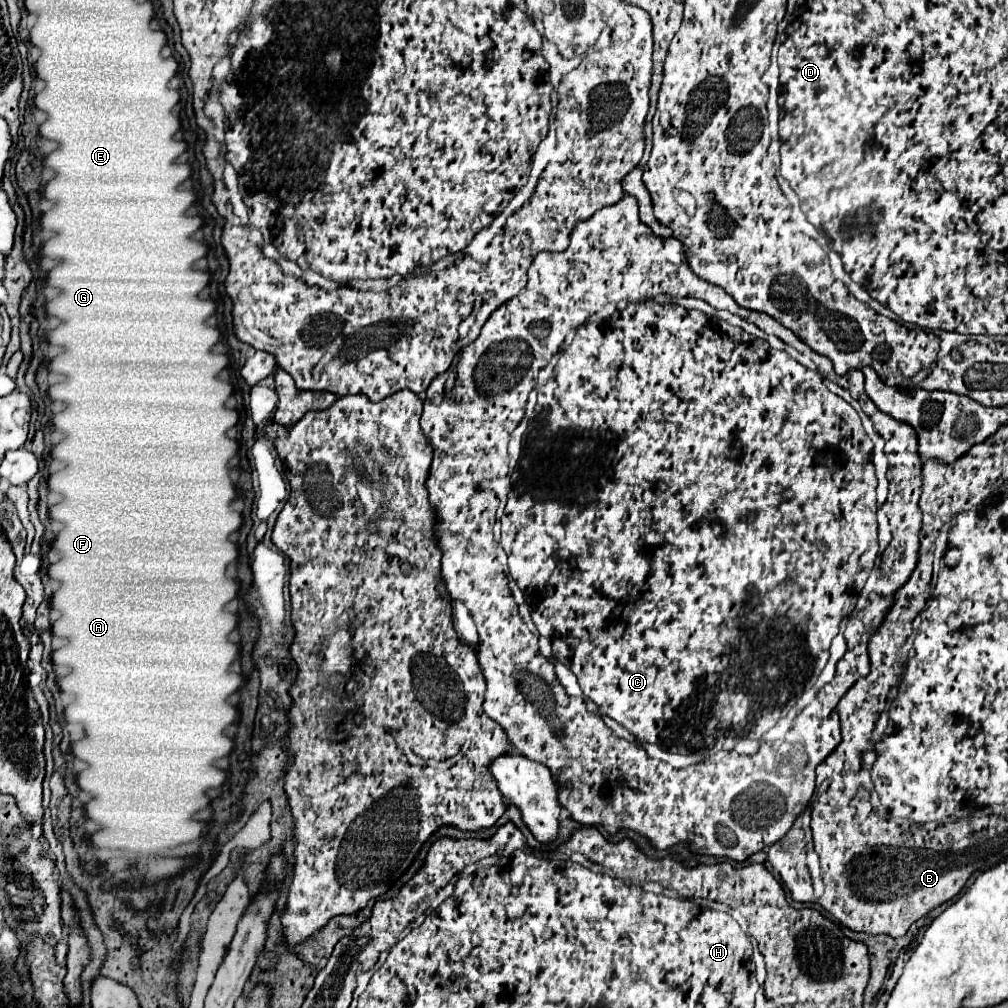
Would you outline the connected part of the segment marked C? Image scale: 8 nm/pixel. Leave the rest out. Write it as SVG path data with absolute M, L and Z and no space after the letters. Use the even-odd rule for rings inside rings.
M625 195L625 197L623 197L623 199L621 199L621 201L619 201L619 203L615 203L615 205L611 205L611 207L603 207L603 209L599 209L599 211L597 211L597 213L595 213L595 215L593 215L593 217L589 217L589 219L587 219L587 221L581 221L581 223L577 223L577 225L575 225L575 229L573 229L573 233L571 233L571 237L569 237L569 239L571 239L571 243L569 243L569 247L567 247L567 249L565 249L565 251L563 251L563 253L539 253L539 255L537 255L537 257L535 257L535 259L533 259L533 263L531 263L531 269L529 269L529 281L527 281L527 287L525 287L525 289L523 289L523 293L519 293L519 295L517 295L517 297L513 297L513 299L511 299L511 301L507 301L507 305L501 305L501 307L499 307L499 309L497 309L497 311L495 311L495 313L491 313L491 317L489 317L489 319L487 319L487 323L485 323L485 325L483 325L483 329L481 329L481 333L479 333L479 337L477 337L477 339L475 339L475 341L473 341L473 343L469 343L469 345L467 345L467 347L463 347L463 349L461 349L461 353L459 353L459 363L457 363L457 377L455 377L455 385L453 385L453 389L451 389L451 391L447 391L447 377L445 377L445 375L439 375L439 377L437 377L437 379L435 379L435 381L433 381L433 383L431 383L431 385L429 385L429 389L427 389L427 399L425 399L425 411L423 411L423 415L421 415L421 429L423 429L423 433L425 433L425 435L427 435L427 439L429 439L429 441L431 441L431 445L433 445L433 447L435 447L435 453L433 453L433 463L431 463L431 471L429 471L429 479L427 479L427 491L429 491L429 501L431 501L431 505L433 505L433 509L435 509L435 513L437 513L437 517L439 517L439 523L437 523L437 537L439 537L439 545L441 545L441 551L443 551L443 561L441 561L441 577L443 577L443 581L445 581L445 585L447 585L447 591L449 591L449 595L451 595L451 599L453 599L453 601L457 601L457 602L456 602L456 603L455 603L455 604L454 604L454 614L453 614L453 621L454 621L454 628L455 628L455 630L456 630L456 631L457 631L457 635L458 635L458 637L459 637L459 640L460 640L460 638L461 638L461 639L463 639L463 640L464 640L464 641L466 641L466 642L467 642L467 643L471 643L471 644L476 644L476 643L477 643L477 642L478 642L478 639L479 639L479 643L477 643L477 645L475 645L475 651L477 651L477 655L479 655L479 657L477 657L477 659L479 659L479 663L481 663L481 669L483 669L483 675L485 675L485 681L487 681L487 693L485 693L485 703L483 703L483 707L485 707L485 713L487 713L487 715L491 715L491 717L493 717L493 719L495 719L495 721L497 721L497 723L499 723L499 725L501 725L501 727L503 727L503 729L505 729L505 733L507 733L507 737L509 737L509 739L511 739L511 743L513 743L513 747L515 747L515 751L519 751L519 753L521 753L521 755L525 755L525 757L529 757L529 759L533 759L533 761L539 761L539 763L543 763L543 765L545 765L545 767L549 767L549 769L551 769L551 773L553 773L553 777L555 777L555 779L557 779L557 783L559 783L559 801L561 801L561 805L563 805L563 807L565 807L565 809L567 809L567 811L569 811L569 815L571 815L571 819L573 819L573 821L577 821L577 823L581 823L581 825L589 825L589 827L591 827L591 825L601 825L601 827L605 827L605 831L607 831L607 833L609 833L609 835L615 835L615 833L617 833L617 831L619 831L619 829L631 829L631 831L635 831L635 833L639 833L639 835L641 835L641 837L647 837L647 839L649 839L649 843L651 843L651 845L653 845L653 847L655 847L655 849L657 849L657 851L665 851L665 849L669 849L669 847L673 847L673 845L679 845L679 843L683 843L683 845L689 845L689 846L690 846L690 850L691 850L691 851L693 851L693 848L692 848L692 847L691 847L691 838L692 838L692 837L693 837L693 835L701 835L701 837L703 837L703 839L705 839L705 845L707 845L707 849L705 849L705 853L707 853L707 855L713 855L713 857L725 857L725 859L731 859L731 861L735 861L735 863L743 863L743 861L745 861L745 859L749 859L749 857L751 857L751 855L755 855L755 853L759 853L759 851L763 851L763 849L765 849L765 847L769 847L769 845L775 845L775 843L777 843L777 841L781 841L781 839L783 839L783 835L785 835L785 833L787 833L787 831L789 831L789 829L791 829L791 825L793 825L793 821L795 821L795 819L797 819L797 817L799 817L799 815L801 815L801 813L803 813L803 811L805 811L805 809L807 809L807 805L809 805L809 801L811 801L811 797L813 797L813 791L815 791L815 767L817 767L817 765L819 765L819 763L823 763L823 761L825 761L825 759L827 759L827 755L831 755L831 753L833 753L833 751L835 751L835 747L837 747L837 745L839 745L839 743L841 743L841 725L840 725L840 717L839 717L839 713L837 713L837 703L839 703L839 699L841 699L841 698L842 698L842 697L843 697L843 695L845 695L845 693L847 693L847 691L849 691L849 687L853 687L853 683L855 683L855 681L857 681L857 679L861 679L861 677L865 677L865 675L867 675L867 673L869 673L869 653L867 653L867 645L869 645L869 639L871 639L871 631L873 631L873 629L877 629L877 627L879 627L879 625L881 625L881 623L883 623L883 619L885 619L885 615L887 615L887 611L889 611L889 609L891 609L891 605L893 605L893 601L895 601L895 593L897 593L897 589L899 589L899 587L903 587L903 583L907 583L907 579L909 579L909 575L911 575L911 573L913 573L913 569L915 569L915 565L917 565L917 561L919 561L919 529L921 529L921 513L919 513L919 505L917 505L917 503L919 503L919 493L921 493L921 459L919 459L919 453L917 453L917 437L915 437L915 431L913 431L913 429L911 429L911 425L903 425L903 423L899 423L899 421L895 421L895 419L893 419L893 417L887 417L887 415L885 415L885 413L883 413L883 411L879 411L879 409L875 409L875 405L873 405L873 401L871 401L871 399L869 399L869 397L867 397L867 395L865 395L865 391L863 391L863 373L861 373L861 371L859 371L859 369L855 369L855 371L849 371L849 373L847 373L847 375L843 375L843 377L839 377L839 375L837 375L837 373L835 373L835 371L833 371L833 365L831 365L831 361L829 361L829 359L827 359L827 357L823 357L823 355L819 355L819 353L815 353L815 351L811 351L811 349L807 349L807 347L805 347L805 345L803 345L803 343L801 343L801 341L799 341L799 339L797 339L797 337L795 337L795 335L793 335L793 333L791 333L791 331L789 331L789 329L787 329L787 327L783 327L783 325L781 325L781 323L779 323L779 321L775 321L775 319L771 319L771 317L769 317L769 315L763 315L763 313L757 313L757 311L747 311L747 309L743 309L743 307L739 307L739 305L737 305L737 303L735 303L735 299L733 299L733 297L729 297L729 295L727 295L727 293L725 293L725 291L723 291L723 289L719 289L719 287L715 287L715 285L711 285L711 283L707 283L707 281L703 281L703 279L701 279L701 277L697 277L697 275L695 275L695 273L693 273L693 271L691 271L691 269L689 269L689 267L687 267L687 261L685 261L685 257L683 257L683 247L681 247L681 243L679 243L679 241L677 241L677 239L675 239L675 237L669 237L669 239L663 239L663 237L655 237L655 235L653 235L653 233L651 233L651 231L649 231L649 229L647 229L647 225L643 225L643 223L641 223L641 221L639 221L639 211L637 211L637 201L635 201L635 197L631 197L631 195ZM811 360L812 360L812 365L813 365L813 366L814 366L814 368L815 368L815 369L817 369L817 371L811 371L811 369L807 369L807 367L811 367ZM821 377L827 377L827 379L831 379L831 381L833 381L833 383L837 383L837 384L835 384L835 386L832 386L832 388L831 388L831 389L833 389L833 387L834 387L834 388L836 388L836 389L837 389L837 390L836 390L836 392L837 392L837 393L838 393L838 395L840 395L840 397L837 397L837 395L835 395L835 393L831 393L831 391L829 391L829 389L827 389L827 387L825 387L825 383L823 383L823 379L821 379ZM509 454L510 454L510 456L511 456L511 460L510 460L510 464L509 464L509 466L511 466L511 467L513 467L513 468L515 468L515 471L513 471L513 475L511 475L511 478L510 478L510 475L508 475L508 476L507 476L507 477L506 477L506 478L504 478L504 479L497 479L497 477L503 477L503 475L507 475L507 471L509 471L509 467L507 467L507 463L509 463ZM477 485L479 485L479 488L482 488L482 489L484 489L484 488L490 488L490 489L491 489L491 490L493 490L493 491L494 491L494 492L495 492L495 493L497 493L497 497L499 497L499 507L497 507L497 499L495 499L495 495L493 495L493 493L491 493L491 491L477 491ZM885 503L887 503L887 507L883 507L883 509L889 509L889 511L891 511L891 517L889 517L889 511L887 511L887 517L885 517L885 521L878 521L878 543L877 543L877 508L878 508L878 509L881 509L881 505L885 505ZM493 535L494 535L494 539L497 539L497 541L499 541L499 543L501 543L501 547L503 547L503 549L505 549L505 553L507 553L507 559L509 559L509 573L511 573L511 577L513 577L513 581L515 581L515 583L517 583L517 587L519 587L519 589L521 589L521 591L523 591L523 593L522 593L522 592L521 592L521 591L520 591L520 590L511 590L511 591L509 591L509 587L507 587L507 577L505 577L505 573L503 573L503 569L501 569L501 565L499 565L499 563L497 563L497 553L495 553L495 551L497 551L497 549L495 549L495 547L497 547L497 545L495 545L495 541L493 541ZM847 615L849 615L849 616L854 616L854 615L855 615L855 617L853 617L853 619L851 619L851 621L849 621L849 625L847 625L847 629L845 629L845 639L847 639L847 653L845 653L845 657L843 657L843 659L841 659L841 661L839 661L839 663L837 663L837 673L836 673L836 663L835 663L835 675L833 675L833 677L831 677L831 679L823 679L823 671L825 671L825 667L827 667L827 664L826 664L826 666L825 666L825 663L829 663L829 660L828 660L828 662L827 662L827 659L829 659L829 645L831 645L831 641L833 641L833 637L835 637L835 635L837 635L837 633L843 633L843 632L842 632L842 630L841 630L841 631L840 631L840 632L839 632L839 625L841 625L841 621L843 621L843 619L845 619L845 620L849 620L849 619L850 619L850 617L847 617ZM551 647L553 647L553 659L555 659L555 661L559 661L559 663L555 663L555 671L553 671L553 663L551 663L551 661L549 661L549 659L545 659L545 657L551 657Z

